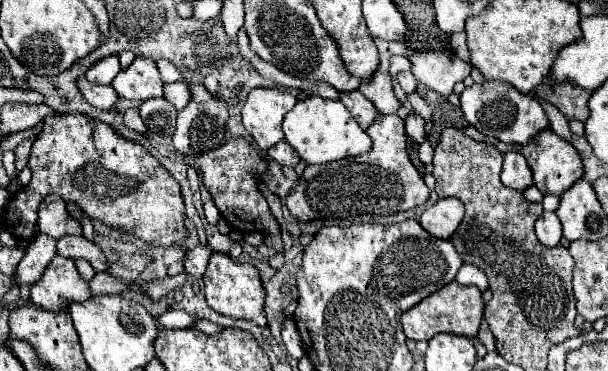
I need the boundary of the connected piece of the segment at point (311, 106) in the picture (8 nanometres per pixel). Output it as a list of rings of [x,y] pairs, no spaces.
[[[309,96],[299,100],[295,108],[283,120],[285,140],[307,164],[327,164],[347,156],[365,154],[371,148],[371,138],[359,128],[357,120],[339,100],[325,100],[321,96]]]

